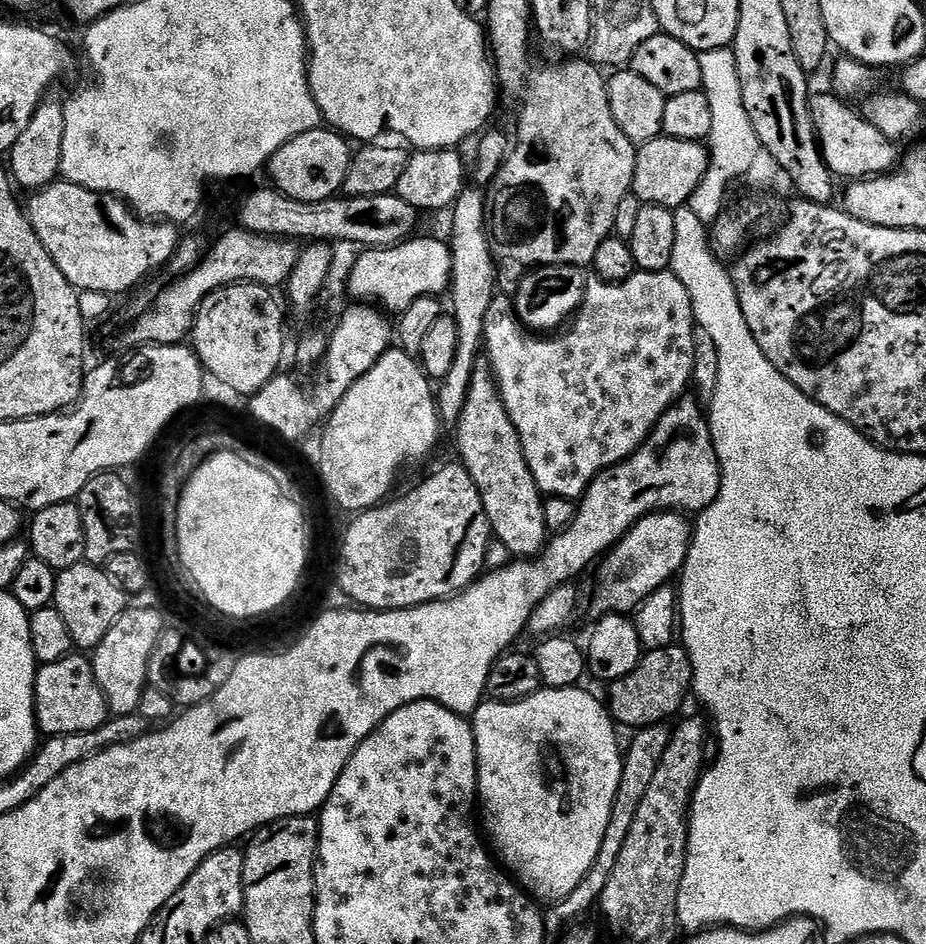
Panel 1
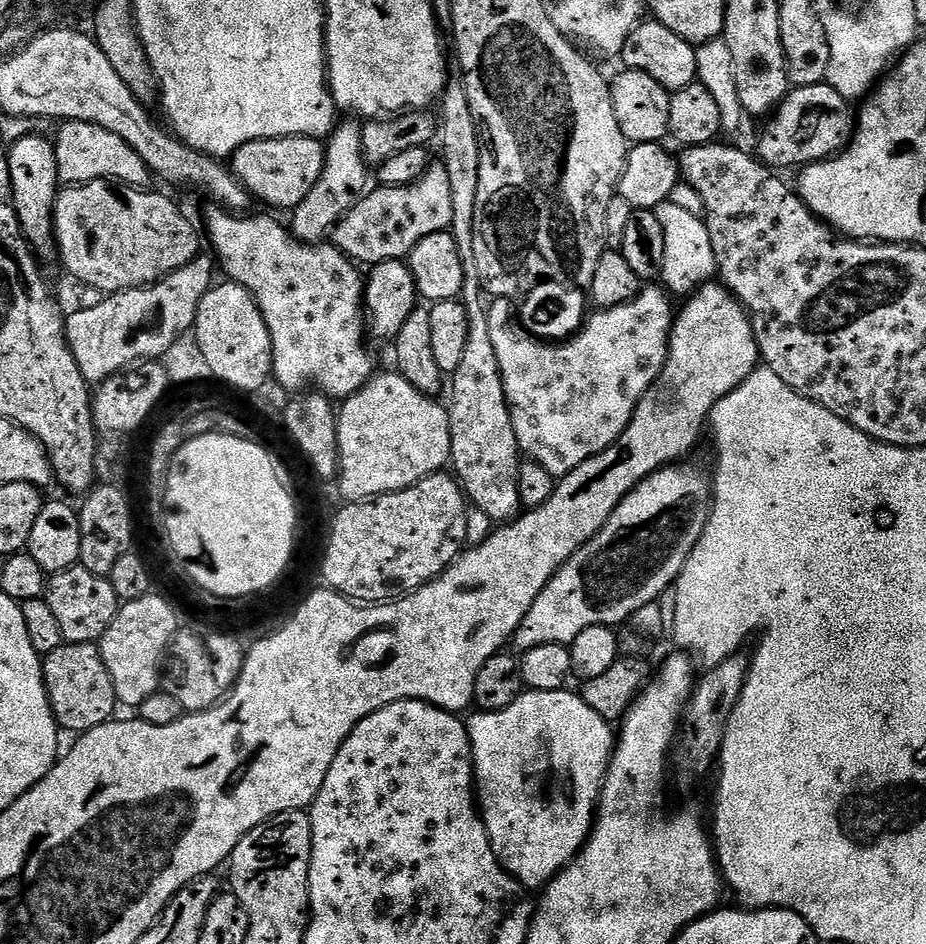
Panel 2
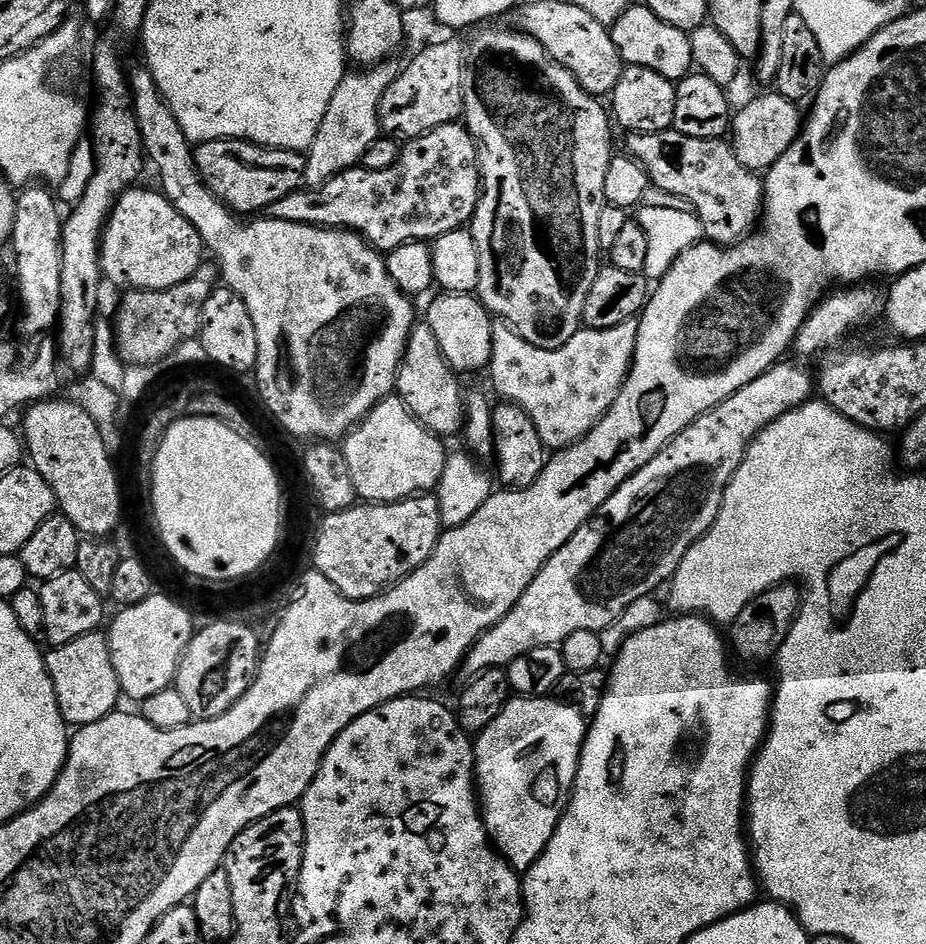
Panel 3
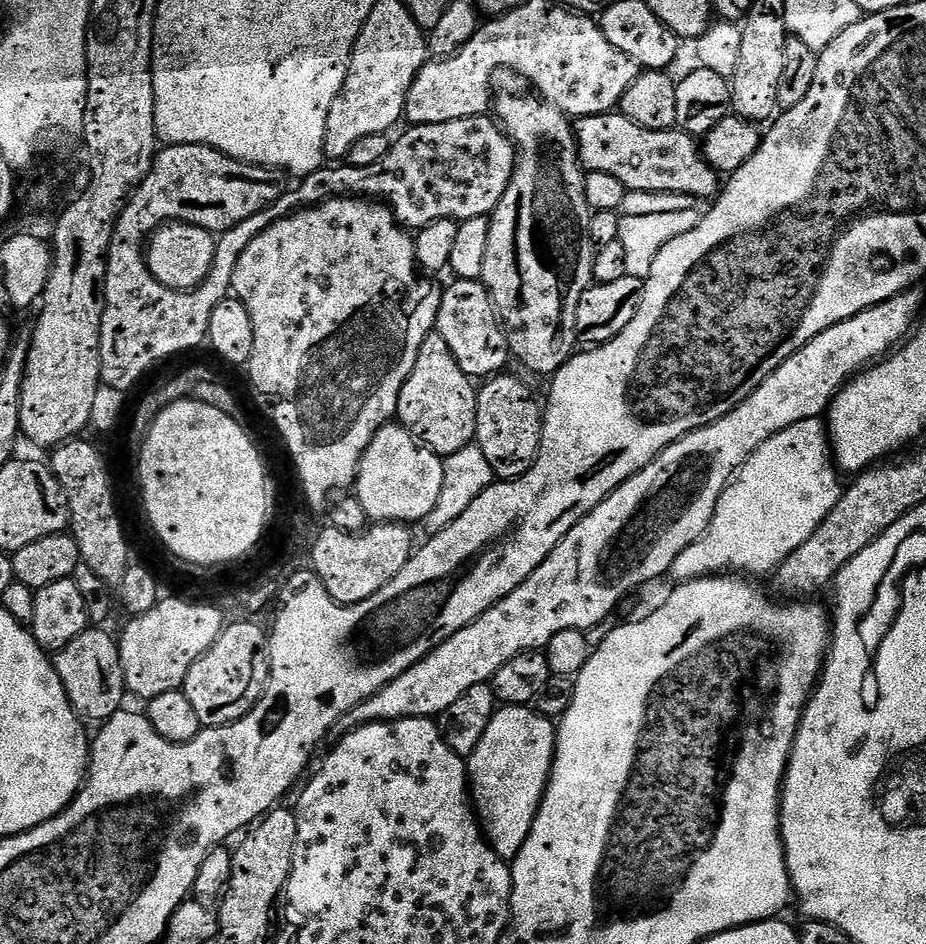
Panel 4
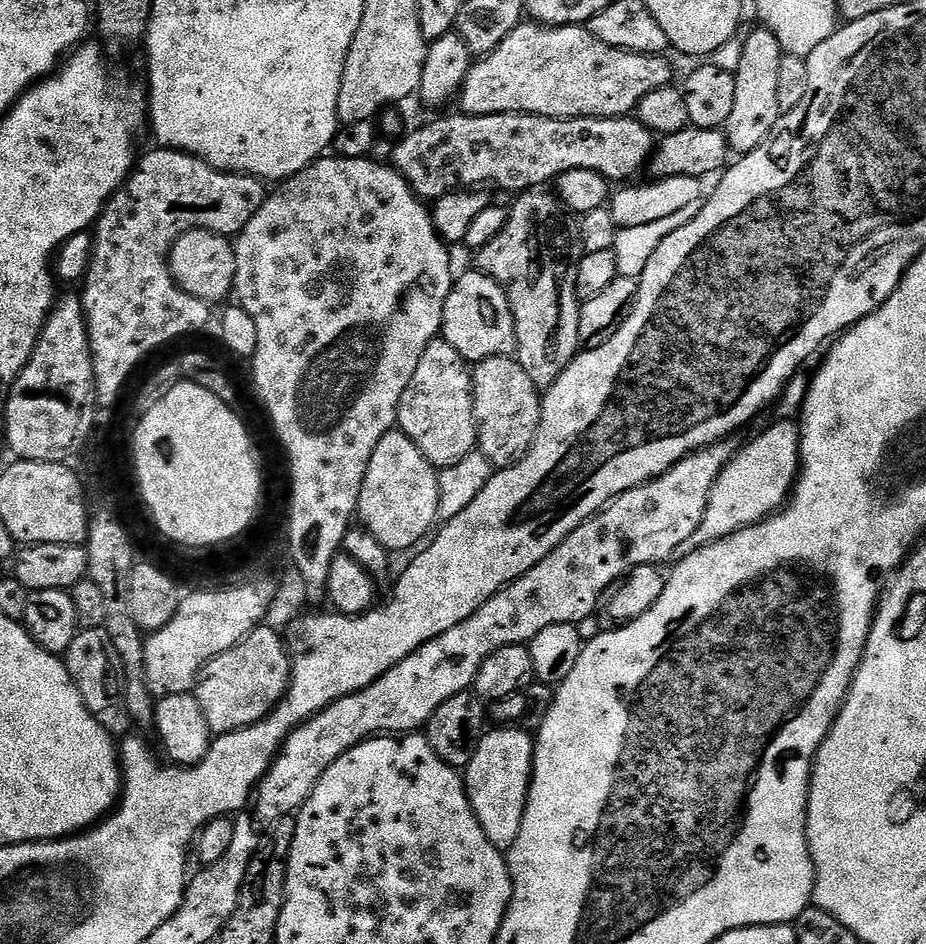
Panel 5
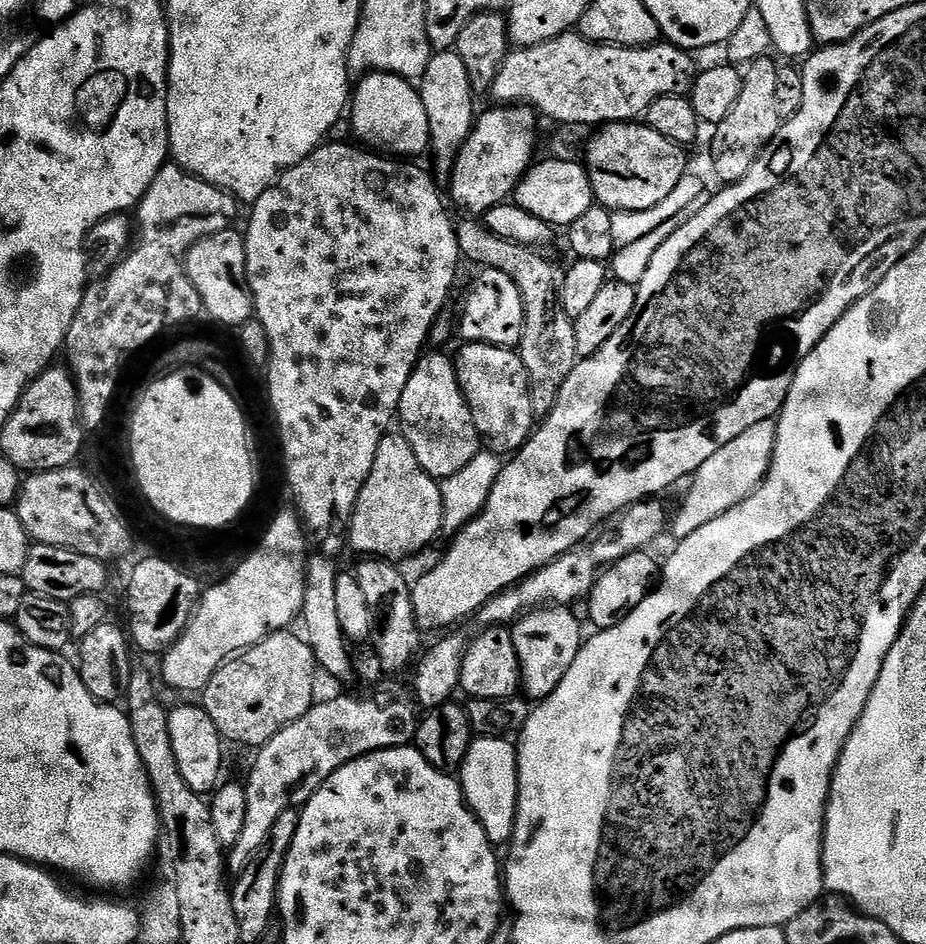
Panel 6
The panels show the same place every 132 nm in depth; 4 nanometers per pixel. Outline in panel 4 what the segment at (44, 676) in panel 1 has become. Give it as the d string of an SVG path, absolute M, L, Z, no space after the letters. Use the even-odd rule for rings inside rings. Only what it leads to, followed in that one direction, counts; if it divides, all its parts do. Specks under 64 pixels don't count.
M90 626L54 656L56 673L73 710L81 717L97 722L109 720L115 712L121 711L123 704L120 703L126 697L120 645L115 635L104 630L100 626Z

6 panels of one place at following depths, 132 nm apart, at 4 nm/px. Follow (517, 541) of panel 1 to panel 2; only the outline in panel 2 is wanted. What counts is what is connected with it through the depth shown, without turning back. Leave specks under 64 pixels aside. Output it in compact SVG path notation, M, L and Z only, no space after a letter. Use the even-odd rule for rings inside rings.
M445 86L440 97L442 118L438 122L441 161L446 166L453 197L454 218L450 229L458 246L463 268L461 304L467 312L467 344L458 370L453 372L452 398L448 401L451 434L451 465L473 507L480 509L495 523L513 519L521 509L518 498L518 474L522 453L509 414L504 383L500 376L497 354L490 339L488 312L481 275L474 257L473 220L477 205L480 143L476 123L470 113L466 87Z

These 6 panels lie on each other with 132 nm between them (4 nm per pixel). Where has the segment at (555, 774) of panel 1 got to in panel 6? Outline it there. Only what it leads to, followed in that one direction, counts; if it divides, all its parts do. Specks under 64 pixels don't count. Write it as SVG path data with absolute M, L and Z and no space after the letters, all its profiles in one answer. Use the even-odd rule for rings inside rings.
M482 736L473 739L466 754L464 764L459 770L458 779L464 797L472 813L482 822L486 838L493 846L507 845L512 840L512 831L516 825L516 807L518 806L518 762L516 744L508 738Z

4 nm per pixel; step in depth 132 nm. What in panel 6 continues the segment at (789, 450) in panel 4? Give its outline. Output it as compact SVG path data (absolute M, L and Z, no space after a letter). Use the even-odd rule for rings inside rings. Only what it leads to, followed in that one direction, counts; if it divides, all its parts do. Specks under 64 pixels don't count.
M776 420L757 422L750 426L750 430L738 434L738 438L726 442L726 446L717 450L707 462L702 462L702 466L698 466L696 473L690 477L688 493L685 494L676 517L673 520L671 517L670 536L672 532L673 541L690 538L694 530L706 526L706 522L714 522L714 518L726 514L726 510L738 506L751 492L756 491L756 487L766 478L768 467L772 465L775 445Z

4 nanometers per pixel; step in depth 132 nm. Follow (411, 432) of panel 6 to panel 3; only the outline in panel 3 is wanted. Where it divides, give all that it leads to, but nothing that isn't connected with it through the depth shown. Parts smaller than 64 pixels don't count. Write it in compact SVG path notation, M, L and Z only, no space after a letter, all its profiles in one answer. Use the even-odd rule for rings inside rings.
M427 322L417 323L408 339L400 372L396 375L395 391L419 424L435 436L459 437L464 431L466 392L460 389L460 380L461 377L446 362L434 330L430 330Z

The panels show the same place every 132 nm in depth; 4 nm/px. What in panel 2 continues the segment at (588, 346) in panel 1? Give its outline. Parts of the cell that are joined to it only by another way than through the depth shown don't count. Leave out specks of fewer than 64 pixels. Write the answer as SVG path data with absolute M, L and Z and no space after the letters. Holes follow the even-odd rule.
M641 287L640 293L625 304L593 311L583 327L567 342L536 339L518 319L511 300L496 298L487 305L490 339L497 354L505 398L521 453L538 462L551 476L570 474L582 462L606 450L632 421L638 402L651 390L668 357L668 337L672 334L674 307L663 287Z

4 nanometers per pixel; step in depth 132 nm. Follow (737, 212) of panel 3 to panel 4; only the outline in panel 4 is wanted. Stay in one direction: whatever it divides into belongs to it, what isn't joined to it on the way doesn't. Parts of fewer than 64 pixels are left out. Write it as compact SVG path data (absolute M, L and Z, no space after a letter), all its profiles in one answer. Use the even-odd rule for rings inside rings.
M613 110L603 116L582 116L575 121L581 165L588 172L610 174L629 192L673 192L711 201L721 191L721 177L702 155L702 148L687 132L646 130Z

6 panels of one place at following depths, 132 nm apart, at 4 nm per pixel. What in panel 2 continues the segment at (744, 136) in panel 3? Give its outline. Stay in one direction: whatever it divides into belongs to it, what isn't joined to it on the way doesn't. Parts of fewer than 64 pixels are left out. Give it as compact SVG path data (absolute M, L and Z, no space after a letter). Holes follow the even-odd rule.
M827 82L792 88L775 112L771 113L767 121L769 124L765 126L764 133L760 136L759 159L773 170L781 170L780 168L796 170L805 164L817 164L820 160L835 156L837 152L843 152L848 147L848 141L852 139L854 131L854 112L848 108L851 108L849 101L844 100L842 94L838 94L838 90L834 90Z

